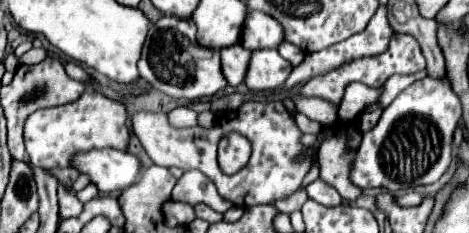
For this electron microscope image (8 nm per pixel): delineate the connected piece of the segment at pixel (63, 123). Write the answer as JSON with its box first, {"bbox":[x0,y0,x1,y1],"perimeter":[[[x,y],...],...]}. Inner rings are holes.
{"bbox":[24,83,128,169],"perimeter":[[[84,83],[86,89],[80,99],[68,105],[38,109],[34,111],[24,125],[26,153],[32,167],[52,169],[52,167],[70,167],[76,153],[88,153],[88,149],[120,149],[128,145],[128,127],[126,127],[126,109],[122,103],[102,95],[94,89],[92,83]]]}

